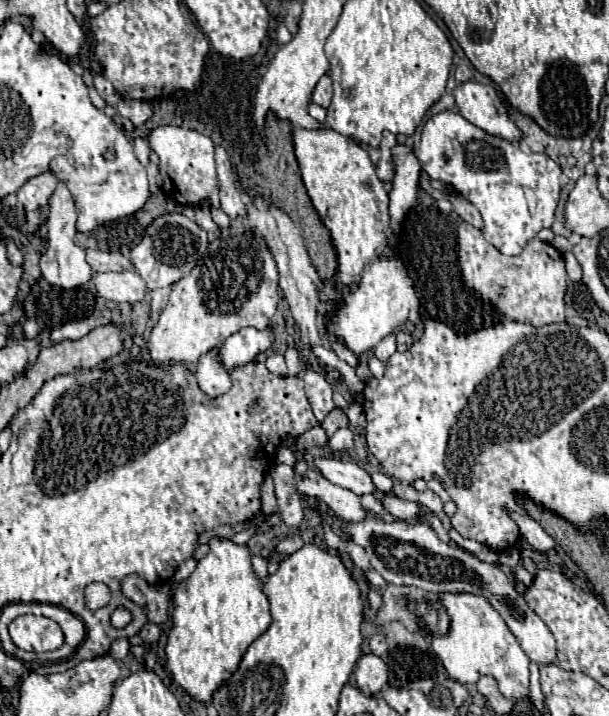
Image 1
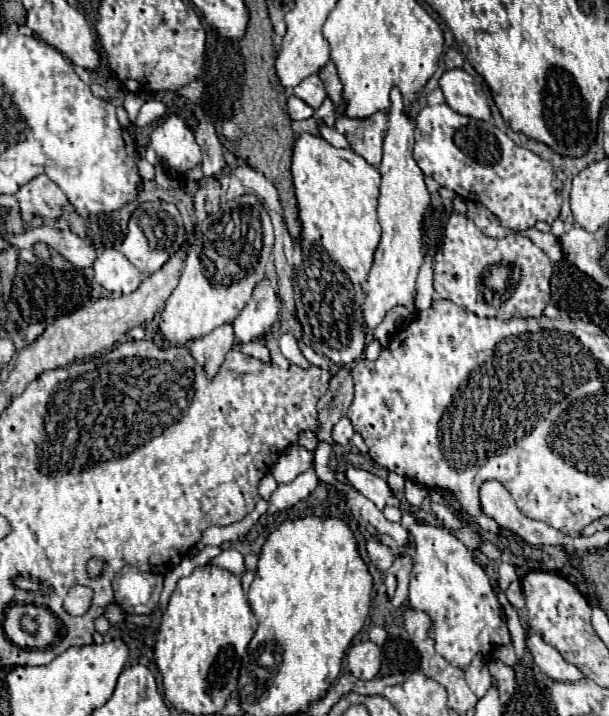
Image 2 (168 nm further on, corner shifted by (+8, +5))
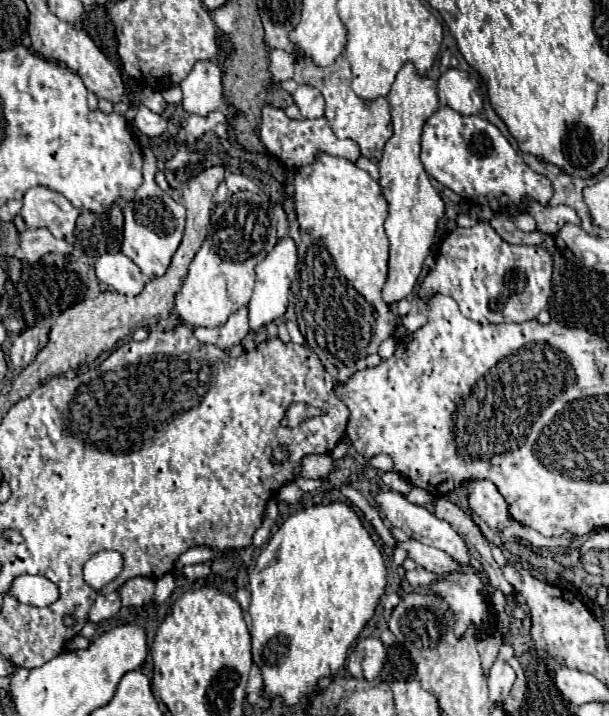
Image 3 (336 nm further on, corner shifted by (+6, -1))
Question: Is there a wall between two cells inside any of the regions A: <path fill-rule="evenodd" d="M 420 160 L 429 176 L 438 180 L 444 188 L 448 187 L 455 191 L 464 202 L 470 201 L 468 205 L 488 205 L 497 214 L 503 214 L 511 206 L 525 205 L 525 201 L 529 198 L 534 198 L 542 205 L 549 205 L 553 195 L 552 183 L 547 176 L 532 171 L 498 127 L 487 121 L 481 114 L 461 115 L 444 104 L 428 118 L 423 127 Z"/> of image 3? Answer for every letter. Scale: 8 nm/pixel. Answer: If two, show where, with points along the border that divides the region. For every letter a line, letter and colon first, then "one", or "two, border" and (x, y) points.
A: one

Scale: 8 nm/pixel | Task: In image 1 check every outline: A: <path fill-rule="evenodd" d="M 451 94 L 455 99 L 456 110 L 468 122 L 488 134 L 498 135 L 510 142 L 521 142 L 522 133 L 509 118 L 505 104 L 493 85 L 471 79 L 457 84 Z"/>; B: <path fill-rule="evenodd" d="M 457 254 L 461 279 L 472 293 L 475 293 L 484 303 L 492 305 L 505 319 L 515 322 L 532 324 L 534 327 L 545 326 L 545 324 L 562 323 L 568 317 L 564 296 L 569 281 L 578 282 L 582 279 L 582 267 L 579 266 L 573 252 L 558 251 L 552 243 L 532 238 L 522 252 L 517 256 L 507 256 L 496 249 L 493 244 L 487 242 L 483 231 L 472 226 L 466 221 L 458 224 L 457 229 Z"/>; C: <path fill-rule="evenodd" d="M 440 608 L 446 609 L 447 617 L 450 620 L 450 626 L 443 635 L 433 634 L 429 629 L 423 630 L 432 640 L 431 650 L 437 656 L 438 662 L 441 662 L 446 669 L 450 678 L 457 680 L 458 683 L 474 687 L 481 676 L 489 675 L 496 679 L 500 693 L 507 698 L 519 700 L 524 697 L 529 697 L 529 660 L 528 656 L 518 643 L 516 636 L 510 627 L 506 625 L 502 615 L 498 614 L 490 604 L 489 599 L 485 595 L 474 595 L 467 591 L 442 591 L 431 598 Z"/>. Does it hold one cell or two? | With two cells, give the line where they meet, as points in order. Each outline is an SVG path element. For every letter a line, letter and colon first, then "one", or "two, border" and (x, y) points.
A: one
B: two, border (562, 252), (561, 256), (565, 272), (570, 279)
C: one

